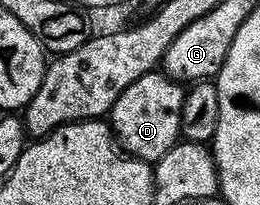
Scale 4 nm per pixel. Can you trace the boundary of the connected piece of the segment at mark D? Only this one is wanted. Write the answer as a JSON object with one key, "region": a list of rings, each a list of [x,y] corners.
{"region":[[[154,70],[135,78],[109,111],[113,135],[118,144],[130,156],[138,160],[156,162],[179,143],[181,136],[181,111],[185,101],[186,89],[178,81],[165,75],[164,71]]]}

